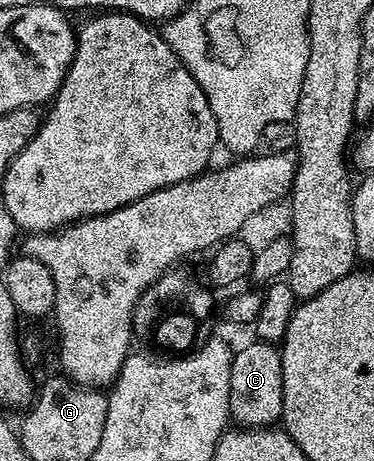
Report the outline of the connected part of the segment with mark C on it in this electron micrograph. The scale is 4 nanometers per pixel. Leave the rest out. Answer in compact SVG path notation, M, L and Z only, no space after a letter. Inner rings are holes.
M252 340L233 355L229 381L229 413L241 428L269 428L281 422L283 372L281 351L274 343Z

